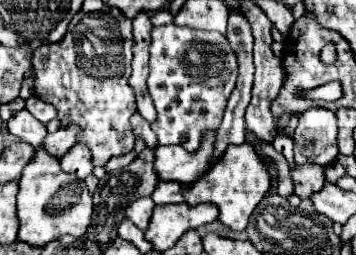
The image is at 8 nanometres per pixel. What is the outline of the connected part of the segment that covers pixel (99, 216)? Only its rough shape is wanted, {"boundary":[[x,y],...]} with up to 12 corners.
{"boundary":[[154,150],[106,172],[94,192],[92,232],[116,230],[124,210],[158,184]]}

